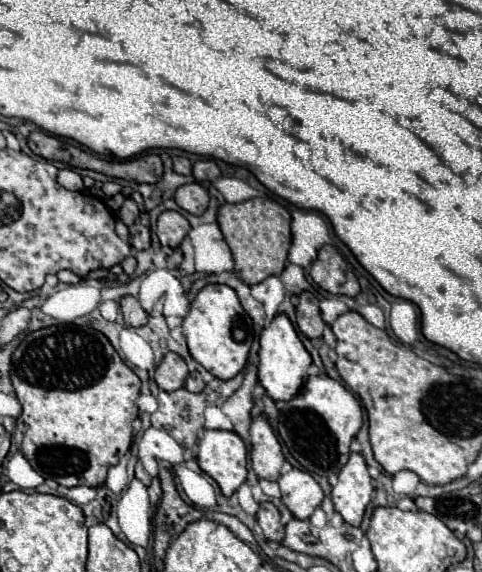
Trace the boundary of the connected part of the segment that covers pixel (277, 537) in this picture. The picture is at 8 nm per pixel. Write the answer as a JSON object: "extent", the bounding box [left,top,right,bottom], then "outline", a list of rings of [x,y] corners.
{"extent":[256,502,284,542],"outline":[[[262,502],[260,504],[260,510],[256,514],[256,520],[264,532],[264,536],[268,540],[274,540],[274,542],[282,542],[284,538],[284,526],[280,522],[280,512],[276,510],[276,506],[272,502]]]}

